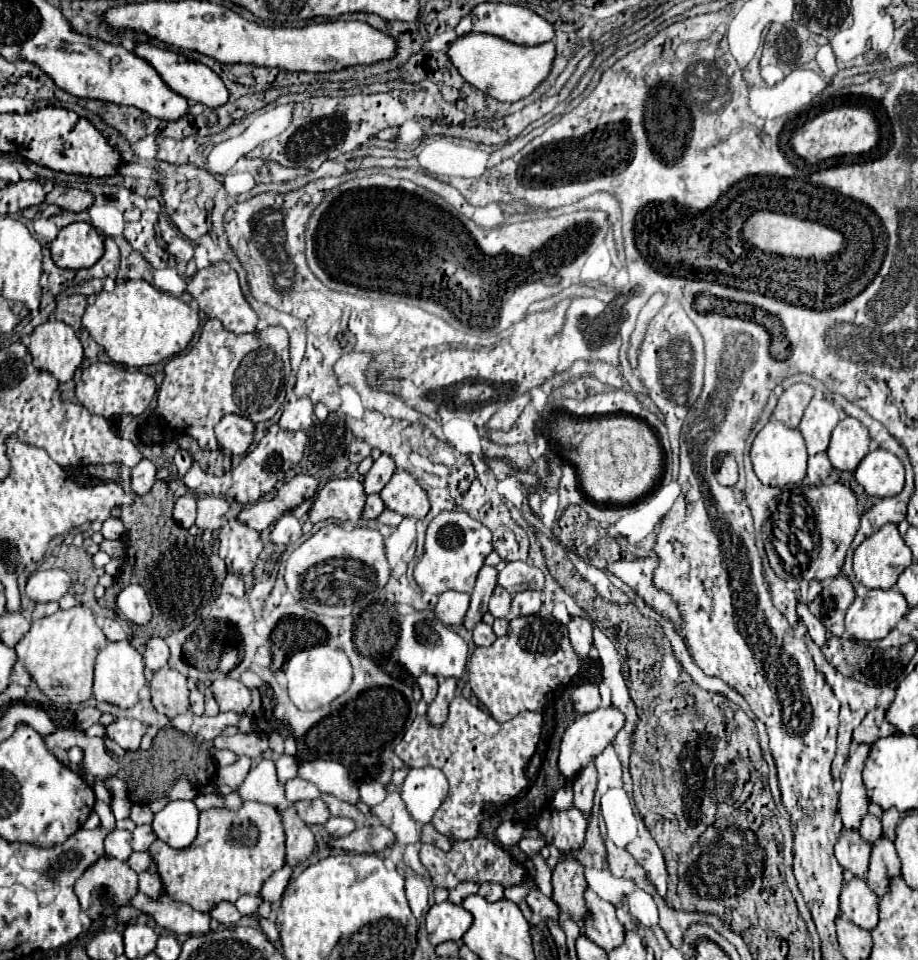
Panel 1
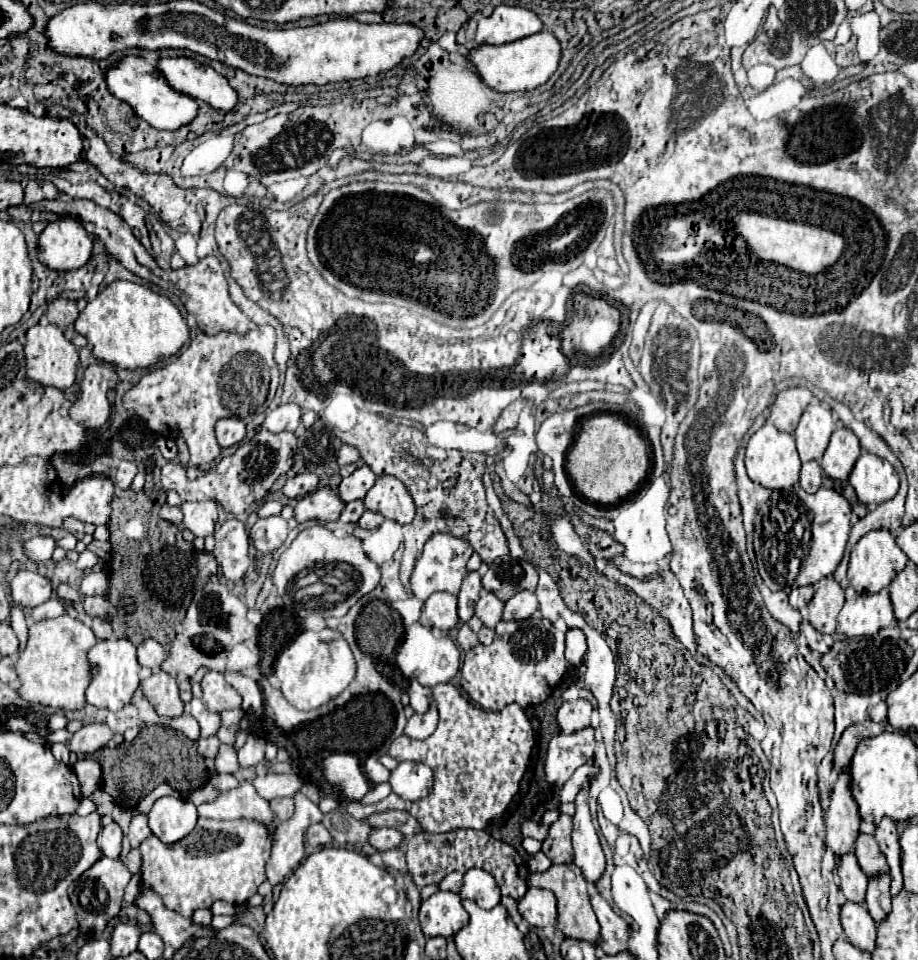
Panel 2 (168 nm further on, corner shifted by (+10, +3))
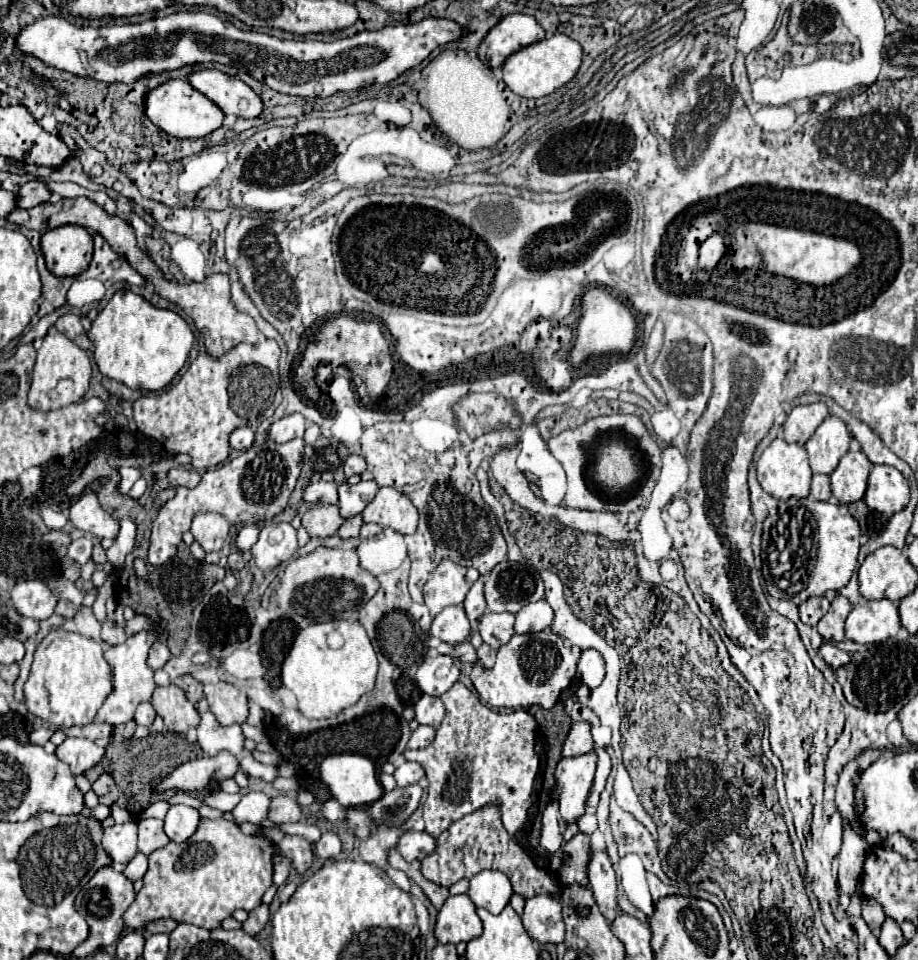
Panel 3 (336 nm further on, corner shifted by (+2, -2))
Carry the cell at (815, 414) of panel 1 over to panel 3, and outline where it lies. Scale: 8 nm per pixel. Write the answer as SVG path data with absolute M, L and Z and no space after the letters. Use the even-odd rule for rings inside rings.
M829 415L817 427L813 437L805 443L813 473L831 475L833 469L837 467L837 461L847 453L849 441L851 441L851 437L847 433L845 423L839 417Z

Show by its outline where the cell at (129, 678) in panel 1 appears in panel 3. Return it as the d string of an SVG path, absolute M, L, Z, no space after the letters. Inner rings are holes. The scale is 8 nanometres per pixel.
M141 631L133 637L129 637L121 645L113 645L105 651L105 659L113 669L113 691L97 711L97 721L107 721L111 725L123 725L133 719L135 707L143 701L149 701L155 689L153 683L153 669L147 665L147 653L149 647L157 641L157 635L153 631Z

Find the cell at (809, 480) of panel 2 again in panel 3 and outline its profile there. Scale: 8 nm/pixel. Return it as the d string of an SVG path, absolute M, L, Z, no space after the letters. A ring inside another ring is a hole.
M813 475L811 481L811 497L819 501L829 501L831 499L831 483L829 475Z

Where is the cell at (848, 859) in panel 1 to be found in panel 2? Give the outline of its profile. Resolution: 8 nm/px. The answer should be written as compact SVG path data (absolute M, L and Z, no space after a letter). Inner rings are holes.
M847 854L837 864L837 874L841 882L841 890L847 900L855 904L865 902L865 888L867 888L867 876L861 872L861 866L857 864L857 858L853 854Z

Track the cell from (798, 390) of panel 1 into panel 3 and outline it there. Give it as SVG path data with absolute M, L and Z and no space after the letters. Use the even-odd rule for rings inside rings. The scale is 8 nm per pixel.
M823 401L809 403L809 405L797 405L787 415L787 421L783 423L785 441L787 443L799 443L805 445L805 441L815 433L817 425L829 415L827 405Z

